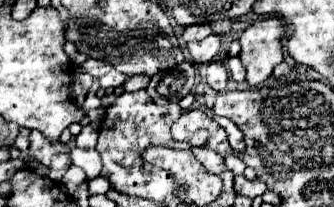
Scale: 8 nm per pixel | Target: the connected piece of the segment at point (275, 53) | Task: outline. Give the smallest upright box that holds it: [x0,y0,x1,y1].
[240,18,286,88]

